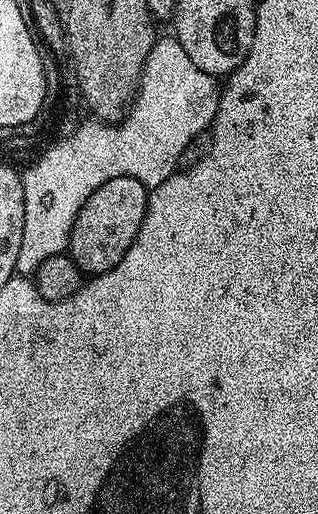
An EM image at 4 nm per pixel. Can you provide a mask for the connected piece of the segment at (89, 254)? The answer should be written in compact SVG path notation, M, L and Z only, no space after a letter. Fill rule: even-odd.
M131 177L108 179L108 183L96 187L96 191L92 191L92 195L88 195L84 207L80 207L80 213L76 215L76 223L70 232L68 246L69 257L73 259L76 267L82 270L83 274L107 273L112 271L112 267L116 267L120 263L120 259L124 259L128 247L132 247L132 239L136 239L136 235L140 231L140 223L146 214L147 196L146 186L141 185L139 181Z

